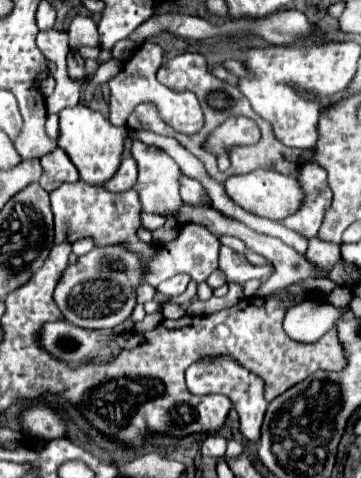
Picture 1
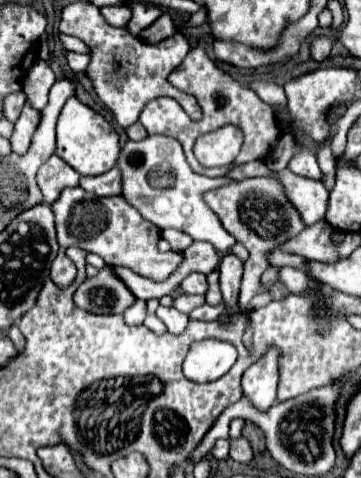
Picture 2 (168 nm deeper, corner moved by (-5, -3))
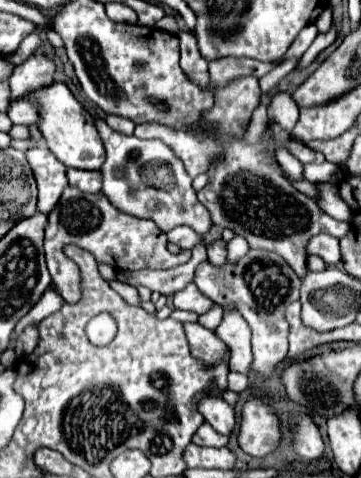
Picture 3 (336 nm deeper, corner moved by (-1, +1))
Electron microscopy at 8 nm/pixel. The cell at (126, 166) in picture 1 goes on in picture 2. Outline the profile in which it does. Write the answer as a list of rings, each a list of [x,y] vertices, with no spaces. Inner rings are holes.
[[[115,166],[113,170],[99,176],[83,176],[79,186],[97,196],[117,196],[121,194],[121,170]]]

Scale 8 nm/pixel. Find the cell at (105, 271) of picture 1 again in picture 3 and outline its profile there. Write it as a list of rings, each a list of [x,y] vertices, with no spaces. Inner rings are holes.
[[[197,244],[193,248],[193,256],[189,262],[175,266],[168,270],[139,270],[139,272],[117,272],[117,280],[131,284],[135,288],[145,286],[152,292],[159,292],[161,295],[173,294],[187,284],[193,282],[193,274],[199,262],[207,258],[205,244]]]

